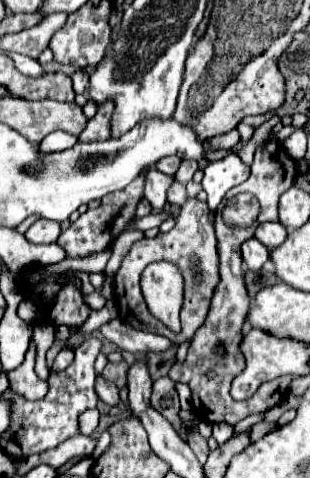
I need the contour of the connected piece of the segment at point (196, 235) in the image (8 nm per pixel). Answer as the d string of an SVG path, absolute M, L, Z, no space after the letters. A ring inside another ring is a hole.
M174 180L168 188L168 202L180 206L180 212L176 216L176 226L166 234L158 234L156 238L150 238L150 240L142 238L130 246L130 252L124 254L122 264L114 276L114 300L118 304L120 318L126 320L126 324L130 324L132 328L142 332L154 332L170 338L174 344L182 344L196 334L196 330L206 320L206 312L210 310L210 300L220 280L218 248L216 248L218 240L214 236L214 216L210 216L210 208L206 208L206 202L200 202L198 198L188 198L186 186L180 184L178 180ZM160 260L174 262L180 268L184 278L184 304L180 310L180 322L182 322L180 332L168 330L158 318L150 314L140 290L140 274L150 262L160 262Z

